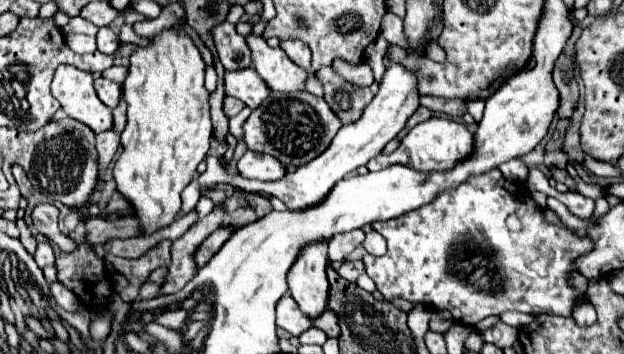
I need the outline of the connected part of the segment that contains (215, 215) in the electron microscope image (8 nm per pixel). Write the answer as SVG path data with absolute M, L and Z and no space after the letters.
M215 207L205 219L201 219L197 225L193 225L181 239L173 241L171 247L171 265L167 267L167 277L165 283L161 285L159 295L171 295L181 291L197 273L197 267L193 263L193 251L195 247L199 247L199 243L219 227L221 219L225 217L225 211L221 207Z

